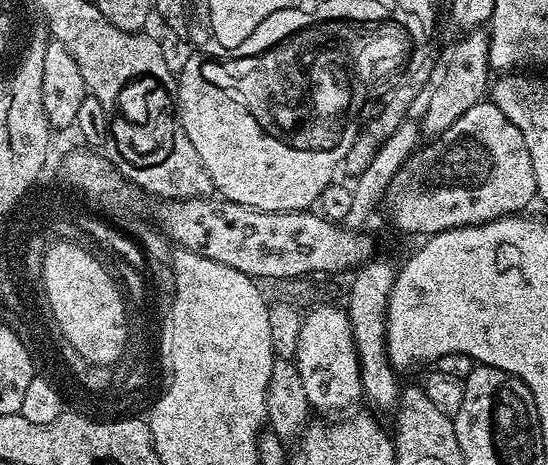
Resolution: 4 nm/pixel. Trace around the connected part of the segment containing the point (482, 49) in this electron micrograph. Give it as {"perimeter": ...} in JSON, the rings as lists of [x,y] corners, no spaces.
{"perimeter":[[[483,27],[473,29],[469,33],[462,34],[458,40],[459,42],[452,47],[447,62],[442,62],[443,74],[440,75],[439,82],[437,77],[426,94],[427,110],[424,111],[423,117],[421,116],[421,129],[431,139],[438,137],[453,123],[457,123],[457,119],[461,119],[461,115],[465,115],[469,107],[484,100],[489,93],[489,82],[492,80],[493,70],[489,63],[488,30]]]}

